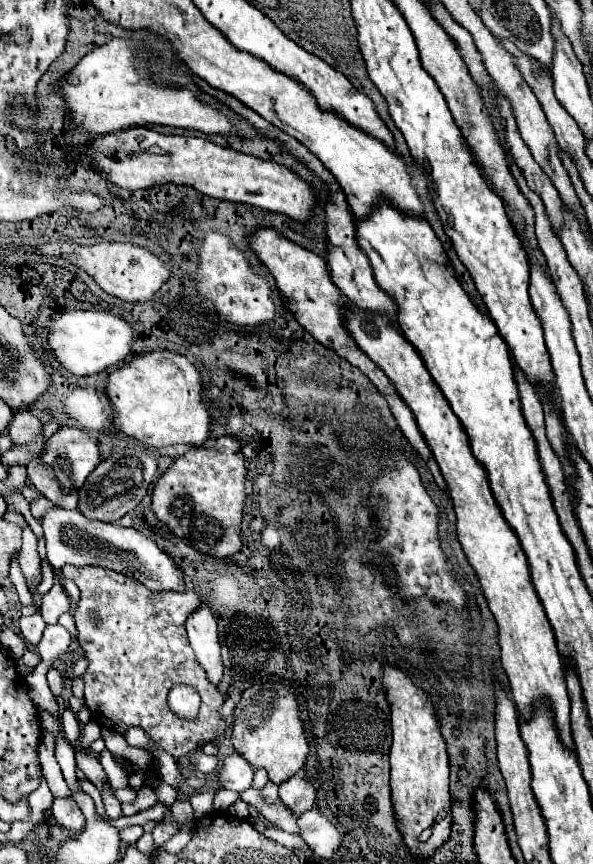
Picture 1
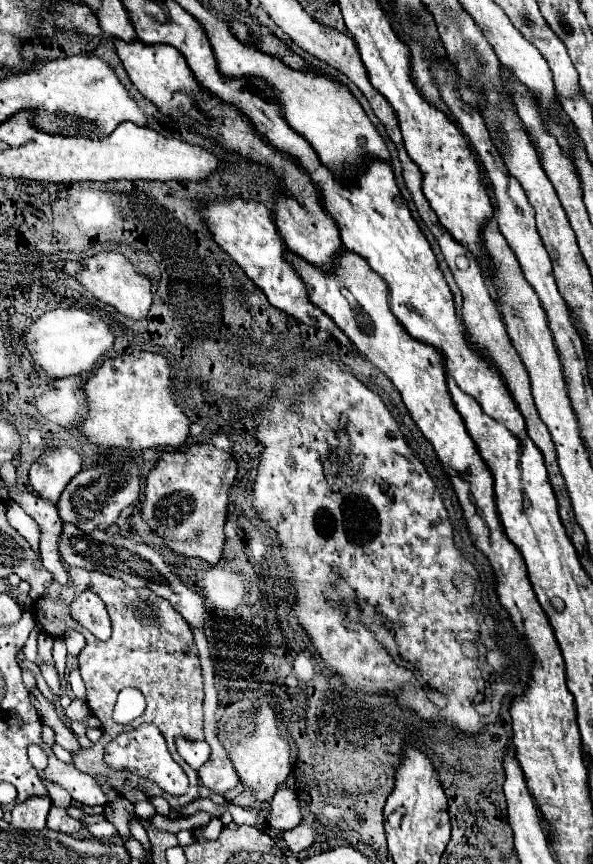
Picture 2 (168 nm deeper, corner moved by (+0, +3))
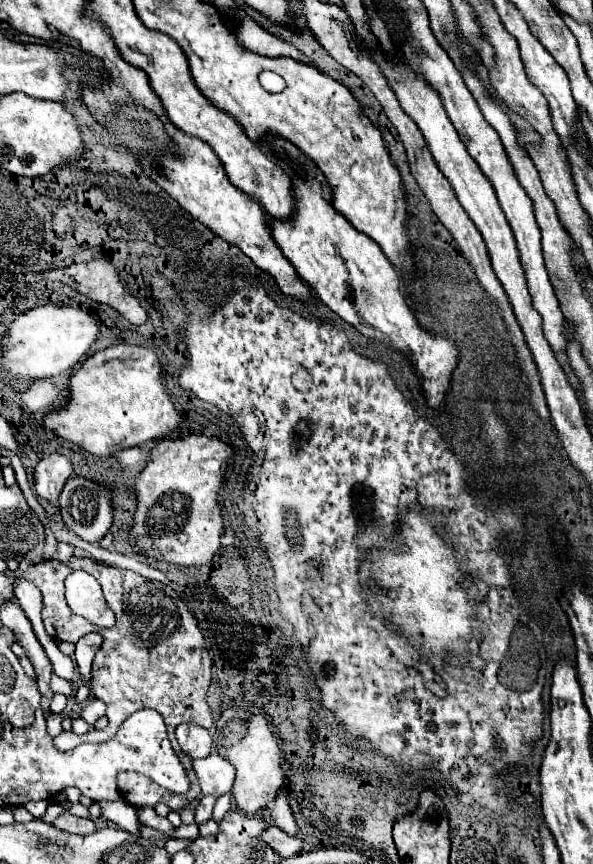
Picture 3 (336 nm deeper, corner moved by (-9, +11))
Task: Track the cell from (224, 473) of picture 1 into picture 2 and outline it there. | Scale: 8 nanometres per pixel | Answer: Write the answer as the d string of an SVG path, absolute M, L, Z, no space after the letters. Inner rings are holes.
M196 443L186 451L164 451L146 477L142 519L170 551L214 565L224 547L226 505L234 477L234 457L212 443Z

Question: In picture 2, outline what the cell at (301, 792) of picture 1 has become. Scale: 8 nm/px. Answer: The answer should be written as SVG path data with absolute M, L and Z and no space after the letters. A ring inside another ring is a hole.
M286 787L278 789L274 799L272 799L272 809L268 815L268 825L276 831L288 831L294 829L302 815L300 815L300 807L298 807L298 799L292 791L288 791Z

